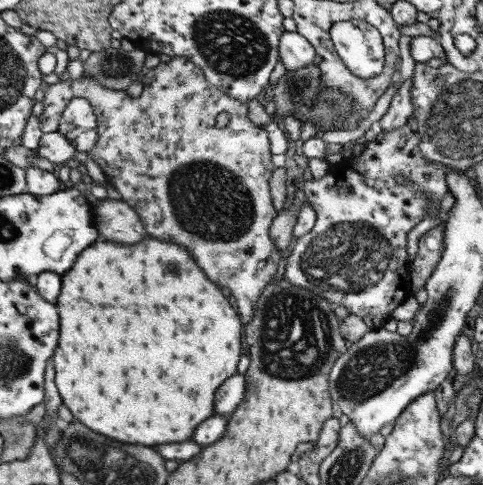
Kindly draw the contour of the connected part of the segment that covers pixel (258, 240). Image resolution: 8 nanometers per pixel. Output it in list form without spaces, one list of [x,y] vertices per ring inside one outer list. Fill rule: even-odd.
[[[174,56],[171,57],[169,62],[158,63],[155,67],[147,70],[142,85],[142,93],[138,98],[130,98],[122,90],[110,90],[102,87],[102,85],[100,85],[98,81],[94,81],[92,77],[81,77],[79,79],[69,78],[65,81],[51,79],[48,81],[48,86],[44,91],[44,100],[42,100],[44,111],[42,115],[38,117],[41,130],[43,134],[56,131],[59,126],[59,116],[68,105],[68,102],[72,98],[84,98],[92,108],[97,125],[96,144],[92,146],[93,150],[86,152],[89,157],[88,160],[94,161],[94,163],[100,167],[100,170],[106,178],[106,182],[120,194],[120,200],[134,209],[136,215],[140,217],[144,229],[152,238],[156,238],[156,240],[160,240],[160,242],[172,242],[172,244],[178,244],[178,246],[186,248],[188,254],[192,254],[196,266],[200,266],[200,270],[206,274],[206,278],[208,278],[210,282],[214,282],[214,284],[220,286],[220,288],[228,288],[230,294],[234,296],[237,302],[236,310],[238,310],[238,312],[236,312],[236,314],[238,314],[240,324],[246,324],[250,321],[254,305],[258,300],[258,296],[260,296],[261,290],[264,290],[264,286],[273,280],[272,276],[274,276],[276,268],[278,268],[278,262],[280,262],[280,258],[283,258],[282,252],[278,251],[278,247],[274,245],[274,242],[269,236],[271,220],[278,212],[274,210],[269,194],[268,180],[272,175],[274,167],[271,164],[267,133],[262,126],[255,126],[252,122],[247,120],[246,104],[241,104],[229,98],[228,95],[221,94],[217,89],[214,89],[214,86],[210,86],[203,77],[200,68],[192,64],[192,62],[188,62],[188,58]],[[221,112],[227,113],[228,124],[226,124],[224,128],[215,128],[215,118],[217,114]]]

